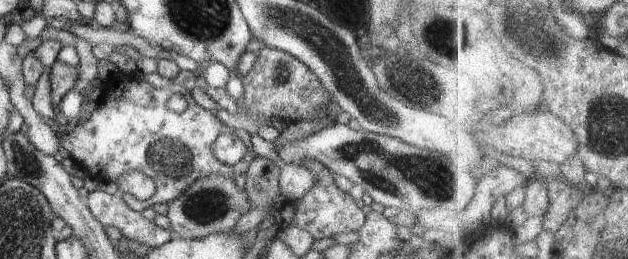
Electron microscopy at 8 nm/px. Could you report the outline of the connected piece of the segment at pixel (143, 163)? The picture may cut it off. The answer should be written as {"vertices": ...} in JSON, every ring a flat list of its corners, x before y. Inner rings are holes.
{"vertices":[[121,73,101,83,104,90,102,103,71,132,61,133,61,144,73,161,93,178,117,183,118,177,124,173,141,171,153,179,156,192,147,200,138,200,128,192,122,193,126,205,135,212,144,211,156,203,171,204,197,179,208,174,221,174,234,180,238,175,244,175,258,157,248,132,221,122,210,110,196,104,184,86,173,83,156,88,132,75,122,77],[174,94,182,96,188,104,182,113,168,109,167,101],[223,133,241,138,247,147,244,158,233,166,221,163,212,151,214,141]]}

